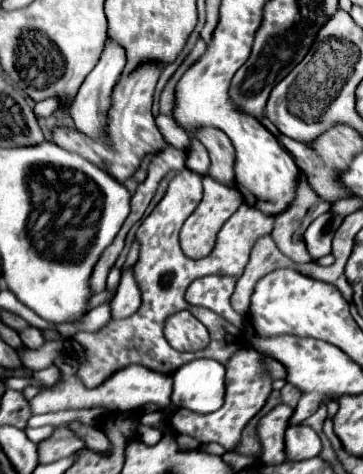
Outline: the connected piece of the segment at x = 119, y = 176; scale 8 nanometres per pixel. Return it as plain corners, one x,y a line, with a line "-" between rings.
142,64
140,68
130,72
130,76
124,76
122,80
118,80
114,92
112,92
112,108
108,114
108,132
106,132
104,140
92,140
82,132
56,128
54,142
70,152
84,156
86,160
92,160
92,164
96,164
98,168
112,174
118,182
126,182
136,172
136,168
140,166
140,162
146,154
160,152
168,146
168,142
156,128
154,116
150,112
152,94
154,94
156,82
160,78
160,70
162,68
158,68
156,64

